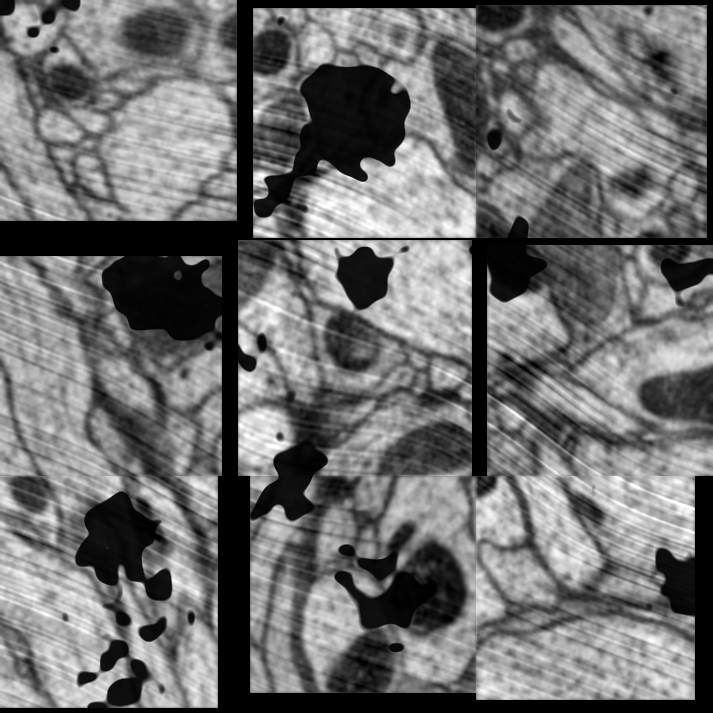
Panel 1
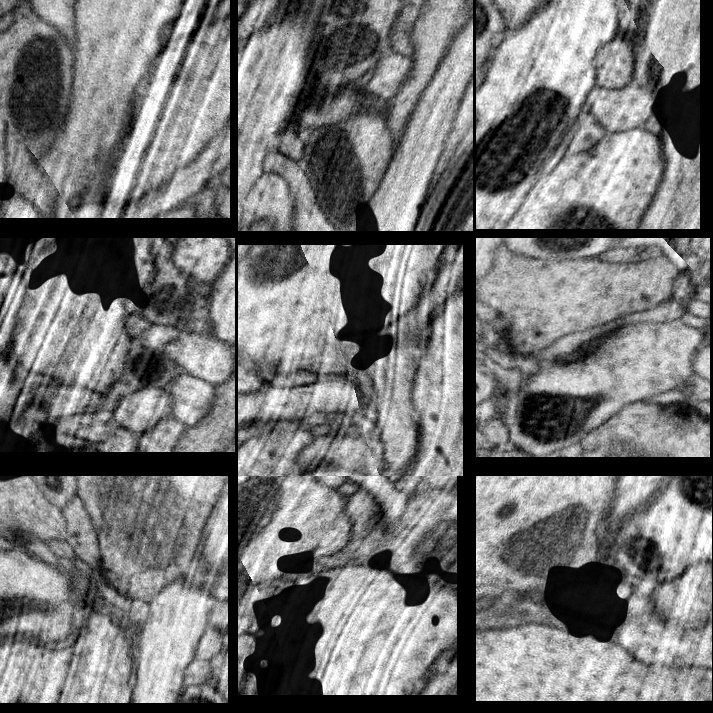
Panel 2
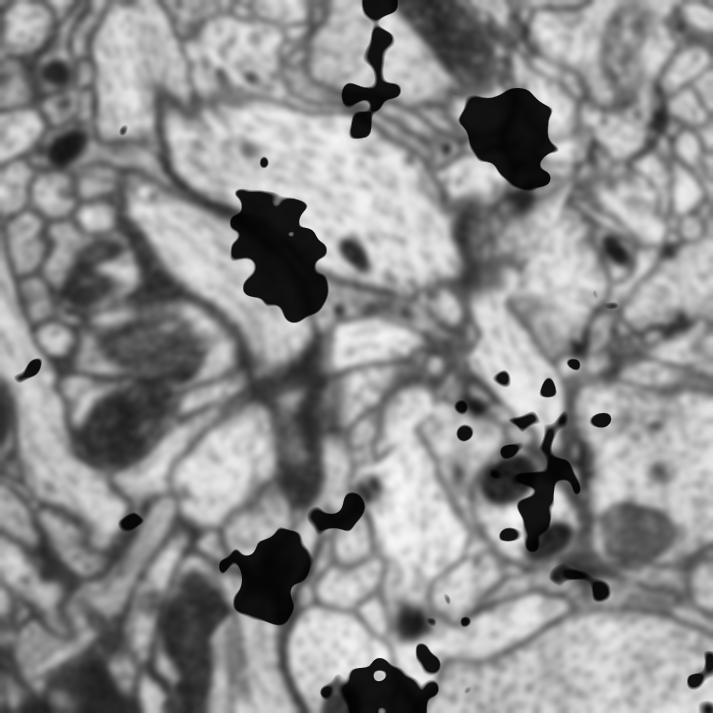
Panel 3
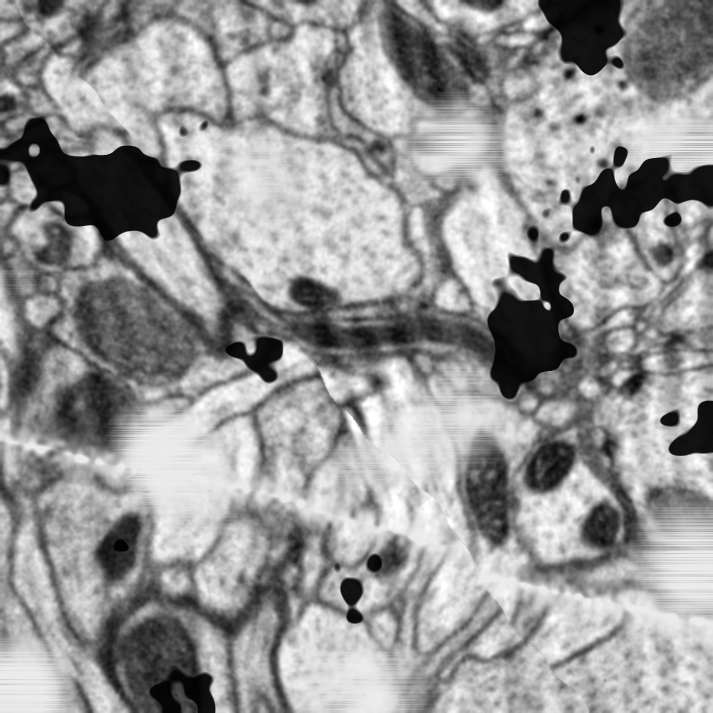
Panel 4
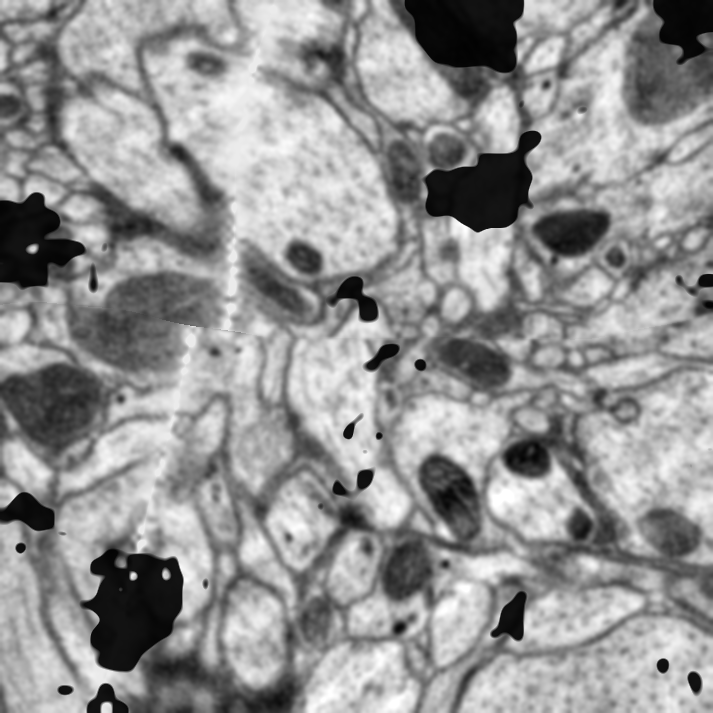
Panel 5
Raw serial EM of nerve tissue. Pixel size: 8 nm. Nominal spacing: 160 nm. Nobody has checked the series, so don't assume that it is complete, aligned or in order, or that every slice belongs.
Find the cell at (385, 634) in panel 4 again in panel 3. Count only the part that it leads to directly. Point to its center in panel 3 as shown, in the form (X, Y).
(370, 609)

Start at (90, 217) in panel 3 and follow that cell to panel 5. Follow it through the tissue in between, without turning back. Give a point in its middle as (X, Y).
(79, 208)

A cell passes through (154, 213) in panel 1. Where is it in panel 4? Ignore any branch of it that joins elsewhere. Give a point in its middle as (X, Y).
(160, 68)

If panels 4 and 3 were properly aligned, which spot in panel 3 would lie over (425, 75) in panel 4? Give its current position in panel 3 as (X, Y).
(443, 19)

